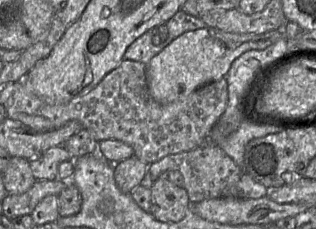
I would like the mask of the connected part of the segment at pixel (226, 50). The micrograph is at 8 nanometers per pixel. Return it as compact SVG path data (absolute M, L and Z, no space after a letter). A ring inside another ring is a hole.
M285 25L260 34L230 33L212 27L185 32L146 65L149 93L161 105L187 97L206 84L225 78L232 63L243 53L253 49L265 49L279 39L286 38L286 34Z

